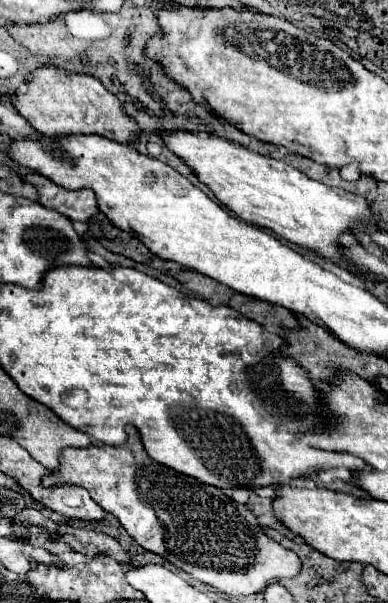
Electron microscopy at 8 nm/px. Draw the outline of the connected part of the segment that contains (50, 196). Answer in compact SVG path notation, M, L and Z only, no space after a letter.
M35 172L27 174L23 180L37 188L37 192L39 192L37 202L41 206L57 210L59 214L67 216L71 222L87 222L89 218L93 218L99 212L95 192L91 192L91 190L71 192Z

